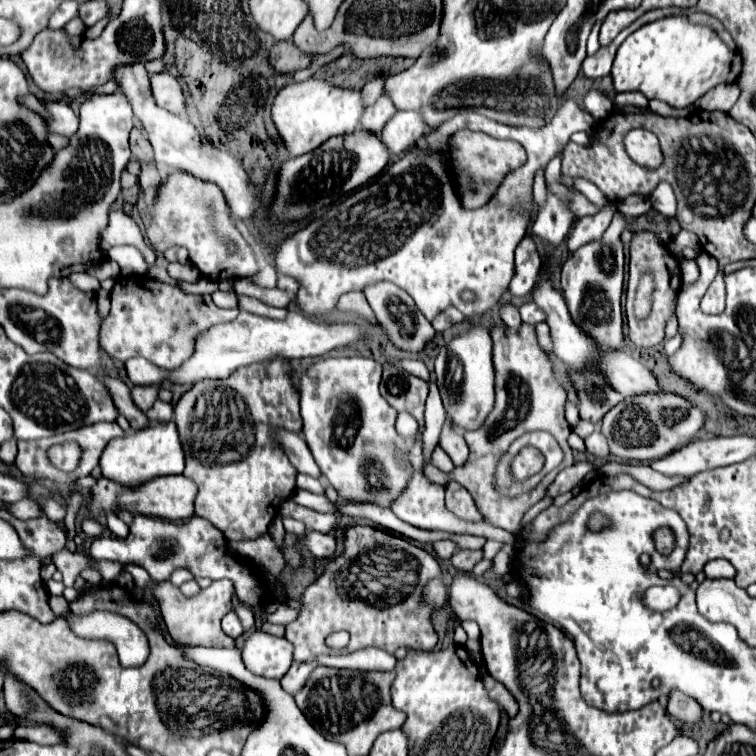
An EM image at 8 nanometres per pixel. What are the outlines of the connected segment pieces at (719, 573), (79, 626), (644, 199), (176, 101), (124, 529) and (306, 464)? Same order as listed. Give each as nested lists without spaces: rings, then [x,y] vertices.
[[[710,560],[704,566],[704,574],[706,574],[706,578],[734,578],[734,576],[728,576],[728,562],[726,560]]]
[[[104,610],[80,615],[69,612],[69,616],[64,617],[78,636],[112,642],[118,650],[122,666],[138,668],[146,662],[148,640],[144,632],[130,618]]]
[[[628,196],[626,200],[622,200],[618,204],[618,212],[624,216],[632,216],[632,218],[648,212],[650,208],[652,208],[652,204],[650,204],[648,196]]]
[[[166,70],[152,74],[150,86],[152,86],[152,96],[160,108],[164,108],[172,114],[186,114],[184,90],[172,74],[168,74]]]
[[[108,514],[106,516],[106,524],[108,524],[108,528],[112,530],[112,534],[116,536],[116,538],[126,538],[128,536],[128,526],[116,516],[116,514]]]
[[[280,430],[280,432],[276,434],[276,440],[282,444],[282,448],[284,448],[286,454],[288,454],[288,460],[292,462],[294,468],[298,468],[300,474],[308,474],[308,476],[312,476],[312,478],[322,480],[322,472],[320,472],[320,468],[316,466],[308,444],[306,444],[298,434]]]

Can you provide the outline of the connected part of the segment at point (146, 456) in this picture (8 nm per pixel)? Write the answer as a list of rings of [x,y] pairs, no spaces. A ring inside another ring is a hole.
[[[174,422],[168,424],[150,424],[146,430],[130,432],[126,438],[114,438],[102,452],[100,470],[104,478],[134,488],[142,486],[158,476],[182,474],[184,470],[184,450],[178,438],[178,430]]]

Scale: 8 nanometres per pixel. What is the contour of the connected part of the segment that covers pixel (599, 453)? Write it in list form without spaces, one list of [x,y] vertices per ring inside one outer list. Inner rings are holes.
[[[598,430],[590,438],[586,438],[586,448],[596,458],[608,458],[610,456],[610,452],[608,452],[608,440]]]

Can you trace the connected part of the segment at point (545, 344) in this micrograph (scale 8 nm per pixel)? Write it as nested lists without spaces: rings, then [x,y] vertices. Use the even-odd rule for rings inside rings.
[[[536,324],[534,330],[536,330],[536,336],[538,336],[538,344],[540,344],[546,352],[550,352],[550,350],[552,350],[552,342],[550,342],[548,326],[546,326],[546,324]]]

